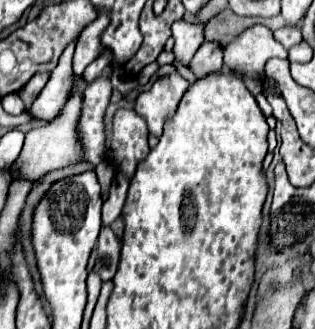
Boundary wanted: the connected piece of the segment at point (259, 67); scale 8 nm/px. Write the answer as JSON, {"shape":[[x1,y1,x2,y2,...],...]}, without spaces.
{"shape":[[261,24,247,28,223,48,225,66,253,80,265,78,263,68,269,58,287,58,287,50,273,38,273,32]]}

